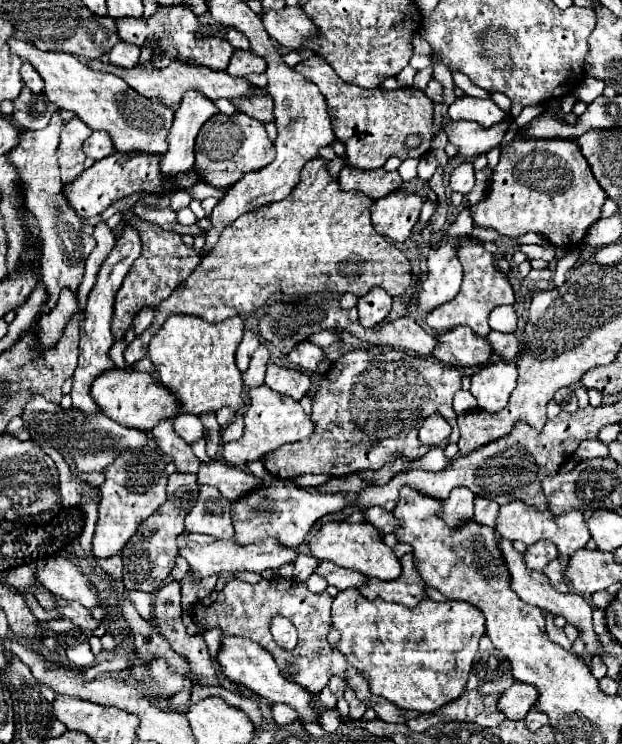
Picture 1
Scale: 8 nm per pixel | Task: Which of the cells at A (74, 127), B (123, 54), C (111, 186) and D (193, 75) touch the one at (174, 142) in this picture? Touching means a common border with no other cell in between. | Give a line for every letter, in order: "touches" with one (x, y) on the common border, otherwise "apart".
A: apart
B: apart
C: touches (176, 175)
D: touches (197, 94)

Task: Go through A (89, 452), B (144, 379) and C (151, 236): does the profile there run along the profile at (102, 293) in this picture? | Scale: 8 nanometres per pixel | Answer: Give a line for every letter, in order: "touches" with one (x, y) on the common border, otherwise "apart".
A: touches (84, 411)
B: touches (91, 385)
C: touches (123, 279)

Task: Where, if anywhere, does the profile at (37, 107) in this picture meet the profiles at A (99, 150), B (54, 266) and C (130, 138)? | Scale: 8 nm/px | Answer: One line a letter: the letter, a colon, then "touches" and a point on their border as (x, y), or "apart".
A: apart
B: touches (44, 126)
C: touches (50, 101)

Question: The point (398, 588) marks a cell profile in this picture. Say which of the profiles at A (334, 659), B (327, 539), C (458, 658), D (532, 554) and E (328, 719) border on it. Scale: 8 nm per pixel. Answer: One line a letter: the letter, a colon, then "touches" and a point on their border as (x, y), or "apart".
A: apart
B: touches (388, 579)
C: touches (389, 601)
D: apart
E: apart

